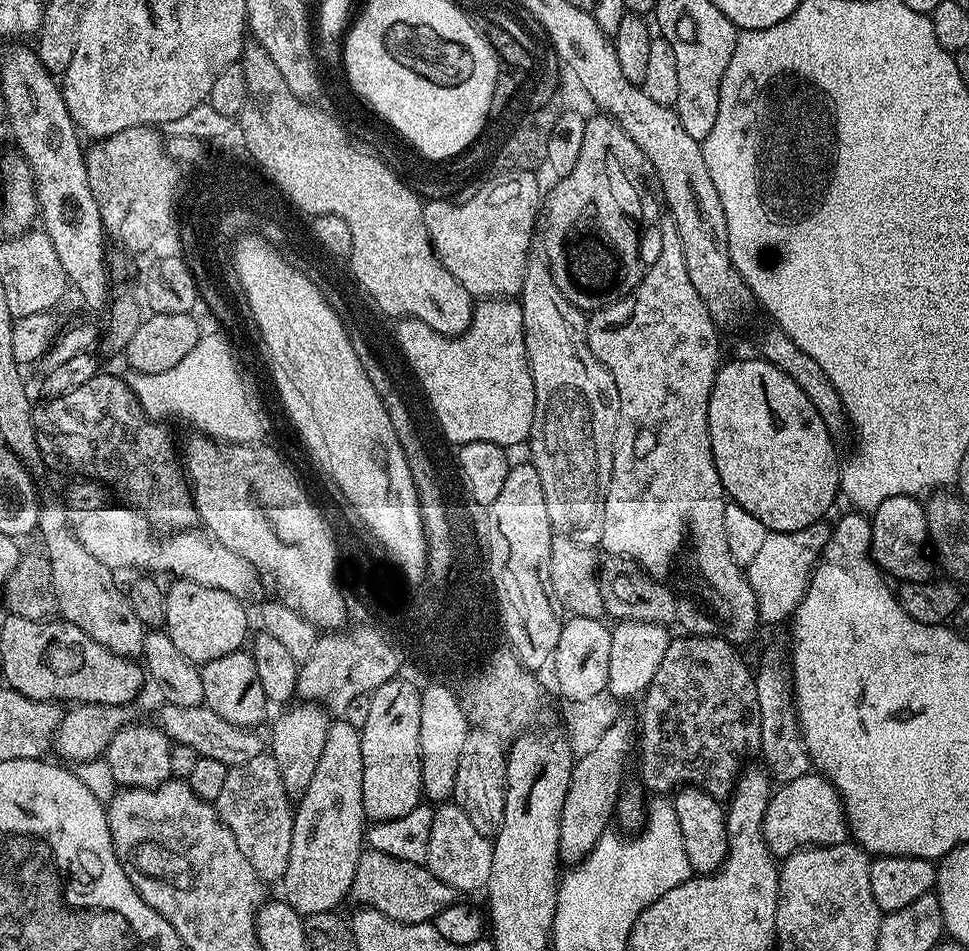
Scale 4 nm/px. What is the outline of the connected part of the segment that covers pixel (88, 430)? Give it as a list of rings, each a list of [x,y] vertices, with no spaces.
[[[97,374],[86,386],[43,402],[32,410],[34,434],[38,450],[53,469],[69,468],[120,492],[121,501],[144,513],[153,529],[188,530],[197,523],[192,490],[167,430],[140,408],[119,375]]]

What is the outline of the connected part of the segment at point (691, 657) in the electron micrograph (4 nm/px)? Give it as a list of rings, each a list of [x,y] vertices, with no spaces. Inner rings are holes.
[[[680,634],[680,637],[669,639],[666,646],[666,654],[662,654],[662,666],[658,666],[658,674],[650,682],[647,692],[643,693],[644,709],[640,712],[640,724],[638,720],[638,750],[640,746],[640,780],[652,791],[652,794],[672,794],[685,786],[701,788],[706,794],[717,798],[729,797],[739,774],[742,770],[744,759],[750,754],[755,755],[761,746],[761,715],[758,709],[757,686],[755,675],[746,666],[741,656],[737,653],[737,647],[720,636],[694,636]]]

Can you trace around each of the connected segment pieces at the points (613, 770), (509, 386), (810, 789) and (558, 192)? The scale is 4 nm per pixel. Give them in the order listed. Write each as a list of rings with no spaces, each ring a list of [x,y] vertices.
[[[619,718],[616,719],[613,724],[610,726],[608,730],[606,730],[605,734],[602,735],[601,740],[599,740],[599,745],[595,747],[593,751],[591,751],[590,754],[586,754],[585,756],[579,757],[573,763],[572,766],[572,781],[570,782],[570,786],[566,790],[566,802],[562,806],[562,818],[560,819],[560,858],[561,861],[565,865],[571,866],[573,864],[579,864],[581,860],[584,859],[585,856],[587,856],[588,852],[590,850],[594,850],[594,846],[598,842],[598,838],[602,835],[604,835],[606,829],[609,827],[608,819],[611,821],[613,817],[615,817],[616,814],[616,803],[620,801],[621,795],[622,795],[622,789],[625,787],[624,784],[624,763],[628,760],[628,750],[631,748],[633,749],[634,746],[634,724],[632,721],[632,724],[630,721],[625,720],[625,718]]]
[[[484,298],[473,307],[472,321],[468,329],[461,336],[443,336],[438,334],[438,330],[430,330],[426,322],[422,324],[408,323],[400,328],[401,343],[404,344],[404,351],[408,353],[408,363],[416,364],[416,373],[420,374],[418,382],[421,383],[423,399],[426,401],[435,423],[440,423],[440,428],[444,431],[444,436],[453,446],[469,444],[470,442],[494,442],[501,446],[508,444],[520,444],[529,439],[534,426],[534,378],[530,374],[530,362],[528,361],[528,351],[526,350],[526,334],[524,333],[524,323],[522,322],[522,310],[519,303],[512,298]]]
[[[809,770],[802,778],[794,778],[794,782],[779,785],[769,796],[764,815],[764,841],[768,849],[772,851],[773,857],[783,858],[798,848],[809,846],[821,848],[847,844],[849,840],[848,817],[844,815],[844,804],[840,801],[840,795],[837,794],[835,786],[826,777]]]
[[[607,114],[595,115],[589,115],[586,119],[586,134],[582,134],[582,151],[578,153],[578,162],[574,162],[574,170],[570,170],[566,175],[559,177],[555,181],[557,184],[553,186],[552,193],[549,196],[547,193],[542,204],[542,232],[544,228],[542,251],[544,257],[548,260],[550,274],[554,274],[554,282],[558,282],[558,290],[562,290],[562,294],[566,294],[569,302],[585,314],[597,312],[598,309],[606,307],[607,304],[613,304],[614,301],[622,299],[623,296],[630,294],[640,285],[642,264],[640,268],[639,220],[654,219],[653,221],[655,221],[657,219],[656,200],[658,204],[656,171],[654,166],[650,166],[646,154],[642,154],[642,150],[638,150],[638,146],[634,146],[634,141],[626,135],[626,130],[622,130],[622,126],[618,126],[618,122],[613,120],[611,116]]]

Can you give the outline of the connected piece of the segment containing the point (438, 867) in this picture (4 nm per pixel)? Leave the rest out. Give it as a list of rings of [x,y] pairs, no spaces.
[[[444,802],[434,811],[434,822],[430,826],[430,846],[426,850],[428,859],[426,867],[434,873],[446,886],[455,888],[457,893],[476,892],[487,885],[490,878],[490,862],[492,861],[492,840],[483,836],[475,828],[474,822],[466,814],[466,810],[456,802]]]

